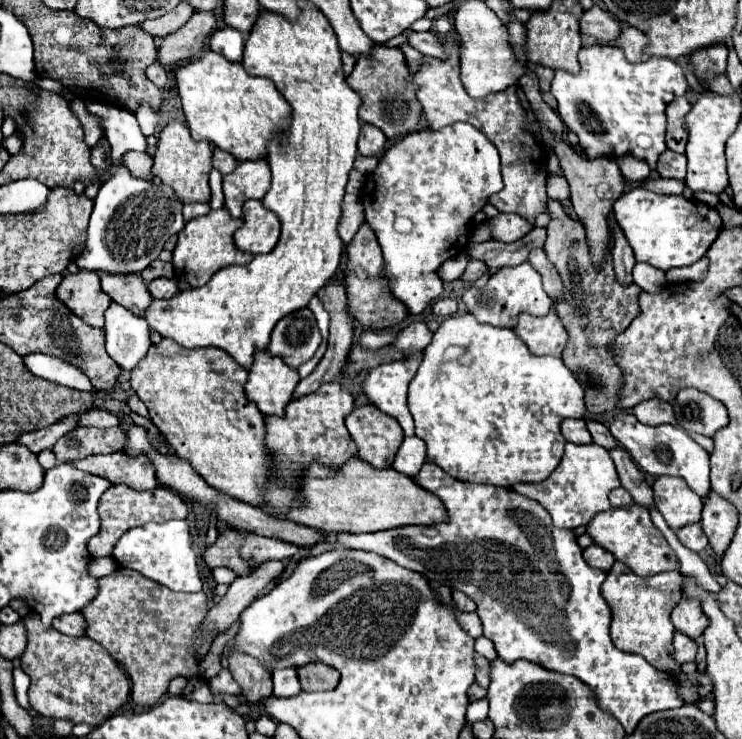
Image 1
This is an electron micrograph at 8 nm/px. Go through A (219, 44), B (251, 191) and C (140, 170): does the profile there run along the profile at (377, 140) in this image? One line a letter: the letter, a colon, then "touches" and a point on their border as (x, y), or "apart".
A: apart
B: apart
C: apart

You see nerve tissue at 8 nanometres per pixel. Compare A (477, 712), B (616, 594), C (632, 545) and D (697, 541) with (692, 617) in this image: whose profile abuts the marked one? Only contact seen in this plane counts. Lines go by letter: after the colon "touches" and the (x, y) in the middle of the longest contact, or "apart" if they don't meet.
A: apart
B: touches (672, 611)
C: apart
D: apart

